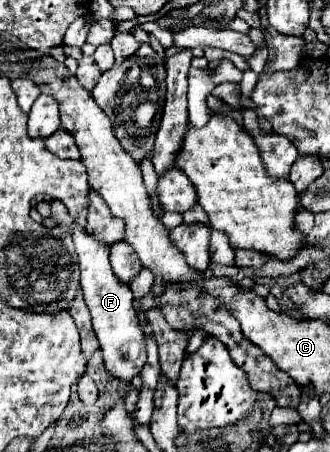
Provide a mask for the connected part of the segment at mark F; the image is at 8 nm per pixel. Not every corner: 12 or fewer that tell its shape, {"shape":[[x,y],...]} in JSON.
{"shape":[[72,230],[84,302],[112,378],[130,384],[146,364],[132,290],[112,274],[110,250]]}

